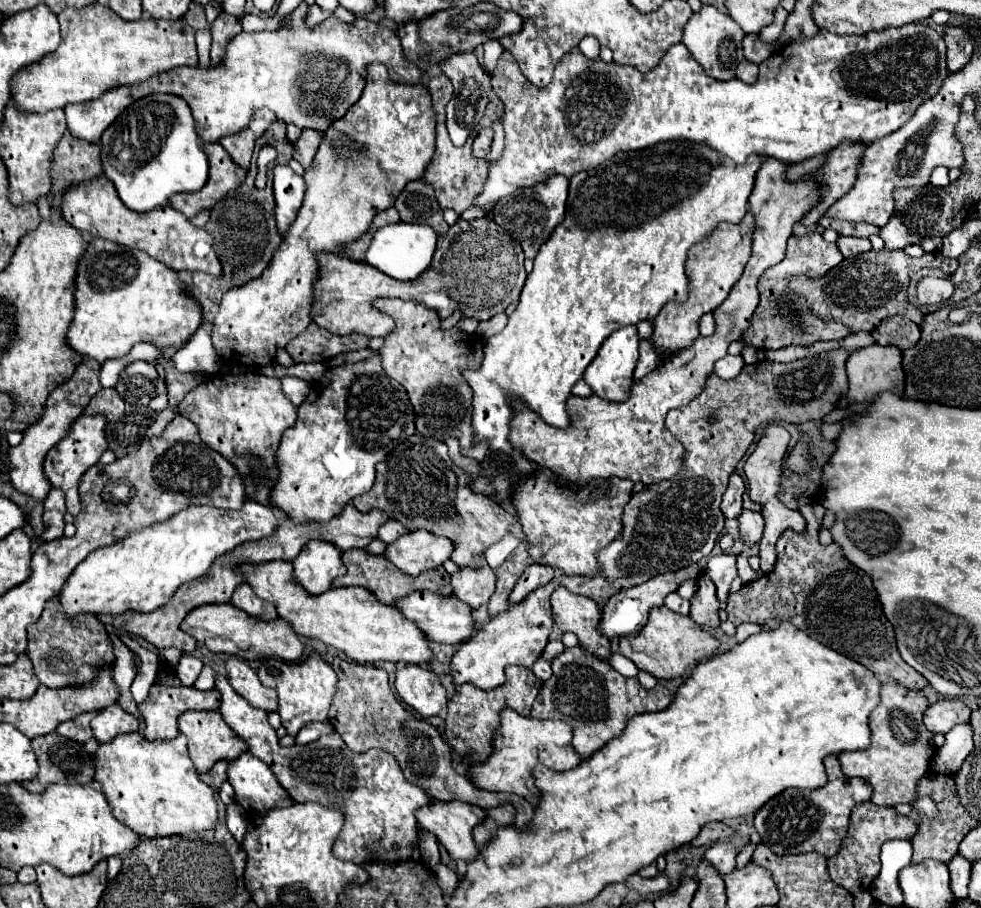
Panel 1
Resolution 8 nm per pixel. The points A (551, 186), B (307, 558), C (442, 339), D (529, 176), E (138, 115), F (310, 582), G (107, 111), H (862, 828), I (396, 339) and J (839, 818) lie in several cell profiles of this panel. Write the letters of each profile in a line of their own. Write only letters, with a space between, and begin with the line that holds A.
A
B F
C I
D
E
G
H
J

